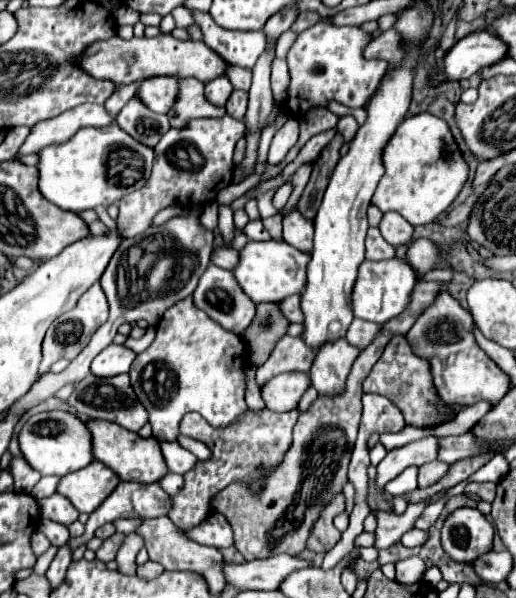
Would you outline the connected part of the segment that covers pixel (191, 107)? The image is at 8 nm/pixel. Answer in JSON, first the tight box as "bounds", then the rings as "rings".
{"bounds":[168,79,224,127],"rings":[[[180,79],[180,99],[176,107],[168,111],[168,119],[172,127],[184,127],[188,121],[198,117],[224,117],[224,107],[214,107],[204,97],[204,83],[198,79]]]}

